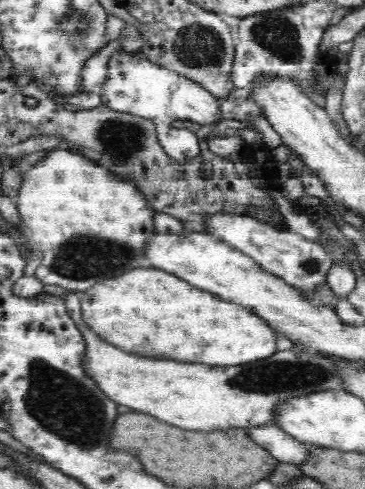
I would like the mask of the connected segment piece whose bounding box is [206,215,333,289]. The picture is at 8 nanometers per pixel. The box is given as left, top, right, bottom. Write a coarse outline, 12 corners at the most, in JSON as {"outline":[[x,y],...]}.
{"outline":[[214,215],[206,231],[297,289],[327,280],[319,242],[250,216]]}

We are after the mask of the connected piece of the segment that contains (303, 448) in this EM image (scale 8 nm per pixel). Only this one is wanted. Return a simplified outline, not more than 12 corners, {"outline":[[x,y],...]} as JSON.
{"outline":[[276,425],[250,428],[248,436],[278,461],[298,466],[307,443]]}

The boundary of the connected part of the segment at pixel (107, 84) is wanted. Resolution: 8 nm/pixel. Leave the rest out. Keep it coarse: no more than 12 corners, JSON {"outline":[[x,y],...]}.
{"outline":[[112,54],[101,104],[151,120],[220,124],[215,95],[140,54]]}

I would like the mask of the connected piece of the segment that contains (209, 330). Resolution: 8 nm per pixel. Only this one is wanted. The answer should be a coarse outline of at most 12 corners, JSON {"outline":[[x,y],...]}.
{"outline":[[136,268],[80,292],[100,339],[228,367],[276,352],[248,307]]}

